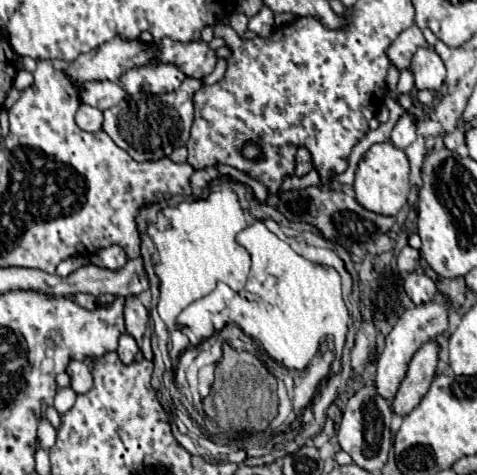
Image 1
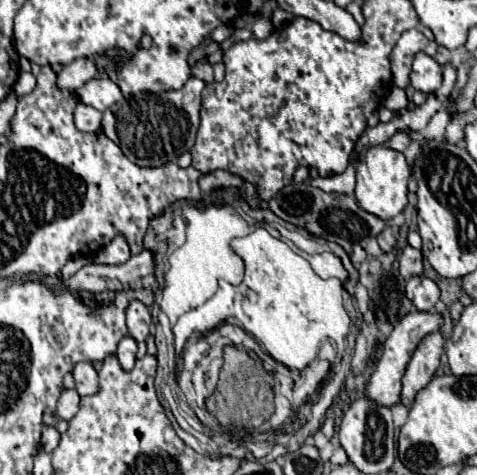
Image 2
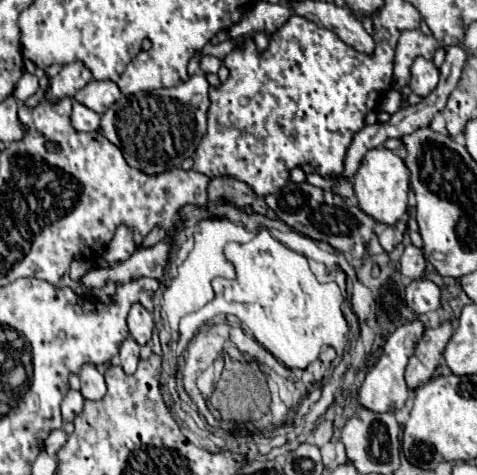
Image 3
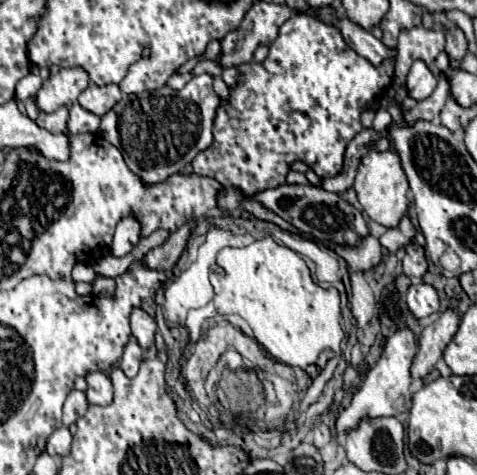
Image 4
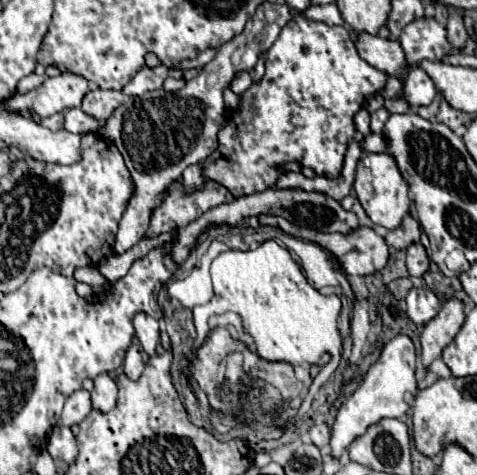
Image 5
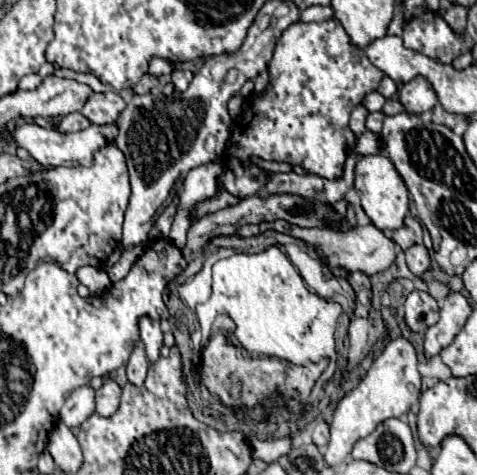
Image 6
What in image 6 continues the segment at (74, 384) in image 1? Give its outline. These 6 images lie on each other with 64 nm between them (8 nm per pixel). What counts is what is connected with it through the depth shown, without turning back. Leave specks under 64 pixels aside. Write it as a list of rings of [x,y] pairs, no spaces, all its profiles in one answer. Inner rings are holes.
[[[104,378],[104,384],[96,390],[96,412],[100,416],[112,416],[120,404],[120,386],[112,378]]]

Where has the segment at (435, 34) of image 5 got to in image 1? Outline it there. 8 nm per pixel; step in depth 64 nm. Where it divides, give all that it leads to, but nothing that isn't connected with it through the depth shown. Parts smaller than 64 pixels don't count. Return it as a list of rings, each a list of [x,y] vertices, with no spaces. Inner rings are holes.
[[[410,26],[410,28],[402,30],[402,32],[398,34],[398,38],[390,44],[390,48],[388,48],[388,58],[390,58],[390,62],[396,64],[400,70],[402,70],[402,68],[408,68],[414,52],[416,52],[420,46],[428,46],[428,44],[426,44],[420,28]]]

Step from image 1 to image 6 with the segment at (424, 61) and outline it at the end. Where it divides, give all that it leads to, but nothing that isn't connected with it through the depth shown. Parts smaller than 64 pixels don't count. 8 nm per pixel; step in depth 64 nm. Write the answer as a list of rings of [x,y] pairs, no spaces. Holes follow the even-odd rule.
[[[416,76],[414,80],[406,82],[400,88],[398,96],[406,112],[412,112],[412,114],[426,114],[438,104],[436,92],[432,90],[432,86],[426,82],[424,76]]]

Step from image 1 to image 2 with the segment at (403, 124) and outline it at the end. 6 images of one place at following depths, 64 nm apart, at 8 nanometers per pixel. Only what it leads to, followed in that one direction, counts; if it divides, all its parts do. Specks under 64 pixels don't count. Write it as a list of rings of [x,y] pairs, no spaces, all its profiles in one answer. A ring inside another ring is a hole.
[[[398,130],[398,132],[388,140],[388,146],[394,148],[394,150],[398,150],[398,152],[404,152],[406,146],[408,146],[410,142],[412,142],[410,132],[406,132],[406,130]]]

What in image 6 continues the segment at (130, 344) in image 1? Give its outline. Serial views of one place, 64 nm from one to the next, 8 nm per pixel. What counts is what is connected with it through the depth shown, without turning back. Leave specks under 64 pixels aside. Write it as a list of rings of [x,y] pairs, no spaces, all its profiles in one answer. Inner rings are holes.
[[[138,342],[130,354],[130,360],[126,364],[126,372],[128,372],[128,380],[132,384],[142,384],[144,376],[148,372],[148,358],[144,356],[144,346]]]

